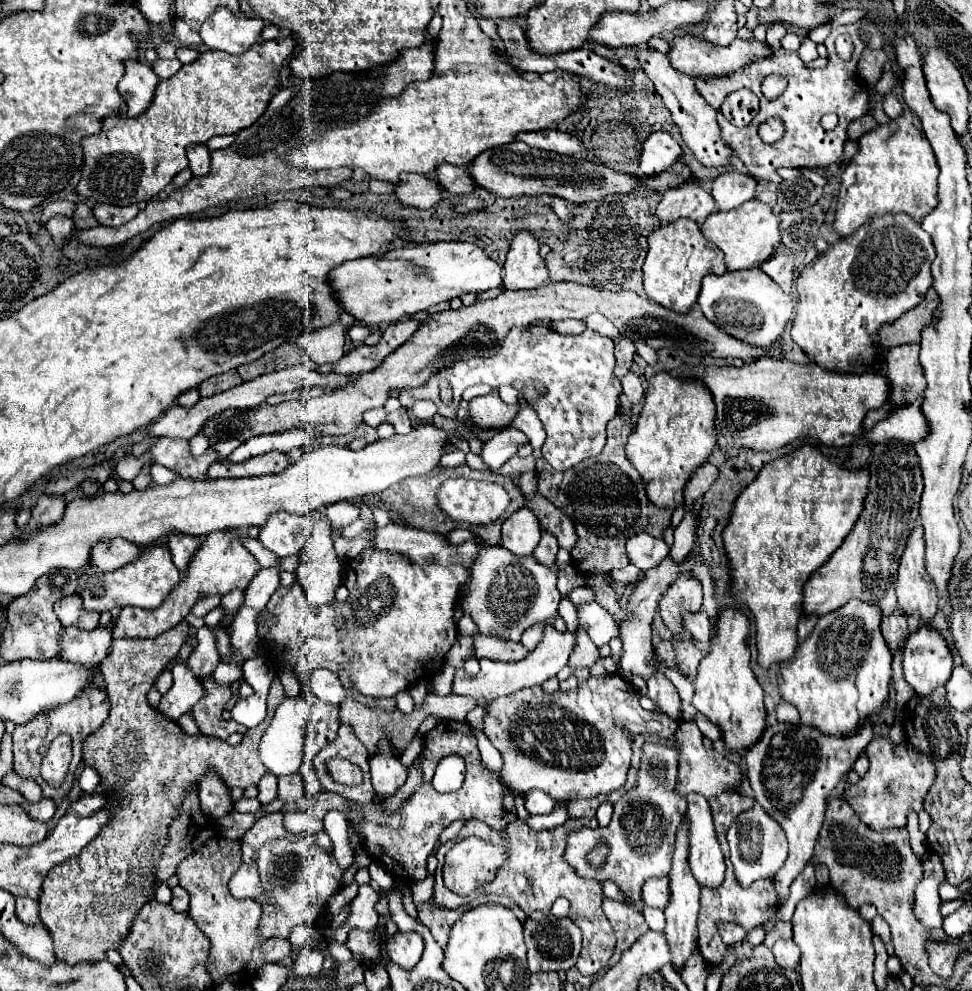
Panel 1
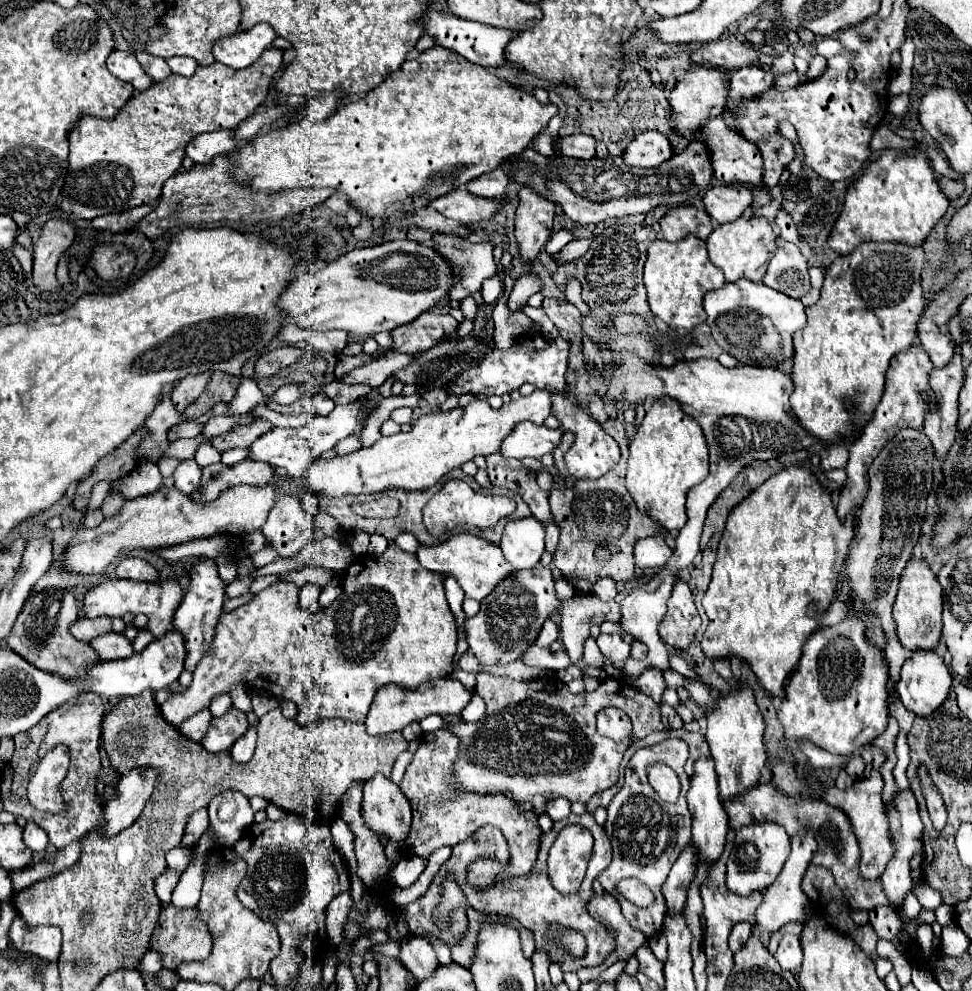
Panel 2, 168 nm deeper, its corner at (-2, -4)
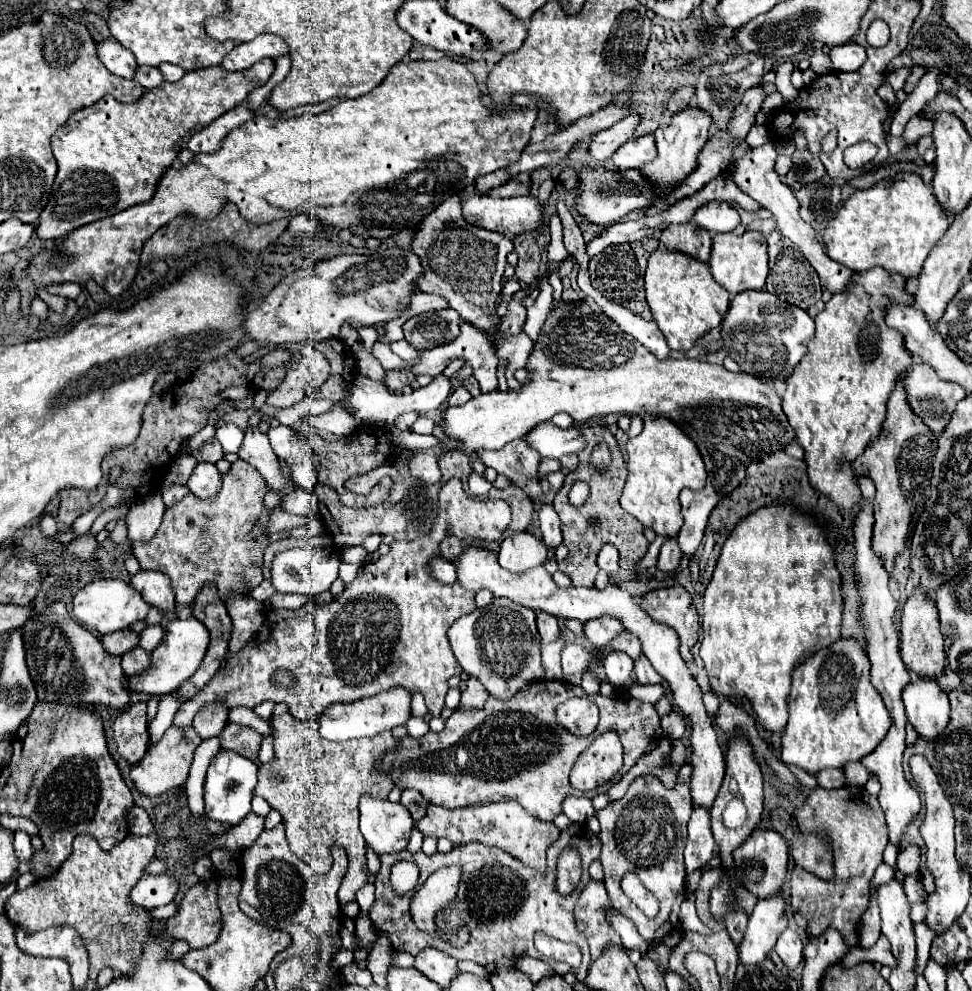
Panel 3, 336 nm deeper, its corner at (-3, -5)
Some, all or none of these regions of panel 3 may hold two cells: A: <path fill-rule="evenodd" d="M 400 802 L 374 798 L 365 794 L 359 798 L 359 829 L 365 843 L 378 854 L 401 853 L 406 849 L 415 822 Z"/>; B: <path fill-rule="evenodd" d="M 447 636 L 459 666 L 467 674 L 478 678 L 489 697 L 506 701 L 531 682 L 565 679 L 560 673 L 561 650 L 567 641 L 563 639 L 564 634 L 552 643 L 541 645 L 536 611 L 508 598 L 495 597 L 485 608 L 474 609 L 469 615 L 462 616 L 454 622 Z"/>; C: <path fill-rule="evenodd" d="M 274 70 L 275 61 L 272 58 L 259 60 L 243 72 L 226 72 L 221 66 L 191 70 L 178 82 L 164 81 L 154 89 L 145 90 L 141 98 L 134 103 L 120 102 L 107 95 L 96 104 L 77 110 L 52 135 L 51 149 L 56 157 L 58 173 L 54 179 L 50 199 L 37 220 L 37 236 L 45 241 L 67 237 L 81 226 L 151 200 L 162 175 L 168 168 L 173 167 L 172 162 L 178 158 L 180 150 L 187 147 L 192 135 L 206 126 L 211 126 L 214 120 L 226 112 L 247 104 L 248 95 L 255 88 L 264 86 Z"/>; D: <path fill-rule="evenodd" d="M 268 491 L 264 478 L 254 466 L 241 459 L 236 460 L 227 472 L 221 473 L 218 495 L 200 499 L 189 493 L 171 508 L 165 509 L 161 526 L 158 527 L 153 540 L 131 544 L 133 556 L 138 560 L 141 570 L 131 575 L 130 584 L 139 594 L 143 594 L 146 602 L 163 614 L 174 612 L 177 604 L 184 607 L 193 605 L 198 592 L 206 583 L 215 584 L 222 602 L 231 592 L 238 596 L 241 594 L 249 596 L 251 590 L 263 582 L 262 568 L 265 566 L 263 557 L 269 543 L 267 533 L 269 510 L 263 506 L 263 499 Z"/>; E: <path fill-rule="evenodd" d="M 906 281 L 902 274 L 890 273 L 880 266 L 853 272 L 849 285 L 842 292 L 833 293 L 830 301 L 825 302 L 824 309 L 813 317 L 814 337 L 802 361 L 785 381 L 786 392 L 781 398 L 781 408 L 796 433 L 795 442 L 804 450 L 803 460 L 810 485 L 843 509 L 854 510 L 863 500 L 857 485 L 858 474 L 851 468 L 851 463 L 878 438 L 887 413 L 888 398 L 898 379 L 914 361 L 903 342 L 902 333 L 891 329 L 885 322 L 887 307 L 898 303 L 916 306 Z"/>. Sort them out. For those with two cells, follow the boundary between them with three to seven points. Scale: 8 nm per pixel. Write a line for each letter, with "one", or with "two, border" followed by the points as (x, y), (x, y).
A: one
B: two, border (541, 645), (540, 664), (543, 678)
C: one
D: two, border (141, 569), (162, 571), (170, 580), (176, 604)
E: one

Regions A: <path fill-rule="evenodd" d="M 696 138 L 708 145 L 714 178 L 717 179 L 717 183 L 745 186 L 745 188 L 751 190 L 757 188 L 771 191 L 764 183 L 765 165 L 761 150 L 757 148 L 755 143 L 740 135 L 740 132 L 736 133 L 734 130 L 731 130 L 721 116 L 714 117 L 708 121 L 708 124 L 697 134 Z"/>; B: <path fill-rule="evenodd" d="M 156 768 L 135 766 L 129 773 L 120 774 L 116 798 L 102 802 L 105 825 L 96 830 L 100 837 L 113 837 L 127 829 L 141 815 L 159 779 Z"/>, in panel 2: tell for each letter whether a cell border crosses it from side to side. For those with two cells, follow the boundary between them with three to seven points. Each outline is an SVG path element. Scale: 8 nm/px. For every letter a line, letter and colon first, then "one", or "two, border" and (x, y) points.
A: one
B: one

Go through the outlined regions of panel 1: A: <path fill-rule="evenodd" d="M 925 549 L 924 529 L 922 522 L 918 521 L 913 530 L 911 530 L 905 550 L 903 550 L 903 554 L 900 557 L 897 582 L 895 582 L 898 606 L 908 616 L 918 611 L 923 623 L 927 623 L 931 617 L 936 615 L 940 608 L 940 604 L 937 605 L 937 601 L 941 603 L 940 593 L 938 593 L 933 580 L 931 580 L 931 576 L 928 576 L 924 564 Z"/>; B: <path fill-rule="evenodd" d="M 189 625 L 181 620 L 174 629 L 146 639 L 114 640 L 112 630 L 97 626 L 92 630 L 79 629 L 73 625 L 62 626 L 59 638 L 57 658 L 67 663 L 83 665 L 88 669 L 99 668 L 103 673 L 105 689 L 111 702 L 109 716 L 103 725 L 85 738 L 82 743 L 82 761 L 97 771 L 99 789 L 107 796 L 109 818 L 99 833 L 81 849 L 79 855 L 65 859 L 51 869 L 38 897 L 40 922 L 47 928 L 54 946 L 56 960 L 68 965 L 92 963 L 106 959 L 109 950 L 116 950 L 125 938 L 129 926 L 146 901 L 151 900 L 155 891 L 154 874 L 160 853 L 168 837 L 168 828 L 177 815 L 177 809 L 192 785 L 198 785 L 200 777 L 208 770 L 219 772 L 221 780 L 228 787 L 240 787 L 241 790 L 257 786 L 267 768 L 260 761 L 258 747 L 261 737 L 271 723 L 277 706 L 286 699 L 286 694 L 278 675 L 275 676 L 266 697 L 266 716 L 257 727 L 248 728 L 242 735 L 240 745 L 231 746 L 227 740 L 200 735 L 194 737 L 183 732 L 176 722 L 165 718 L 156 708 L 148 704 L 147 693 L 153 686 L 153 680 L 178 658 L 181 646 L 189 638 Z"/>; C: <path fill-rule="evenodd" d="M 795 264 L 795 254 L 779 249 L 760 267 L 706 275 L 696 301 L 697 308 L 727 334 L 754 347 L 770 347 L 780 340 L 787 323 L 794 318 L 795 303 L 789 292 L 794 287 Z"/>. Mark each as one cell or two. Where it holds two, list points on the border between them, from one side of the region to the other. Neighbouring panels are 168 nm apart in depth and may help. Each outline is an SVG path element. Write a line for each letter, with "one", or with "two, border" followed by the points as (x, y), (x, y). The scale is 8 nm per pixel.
A: one
B: two, border (113, 639), (111, 647), (99, 666)
C: two, border (760, 267), (774, 282), (788, 294)

